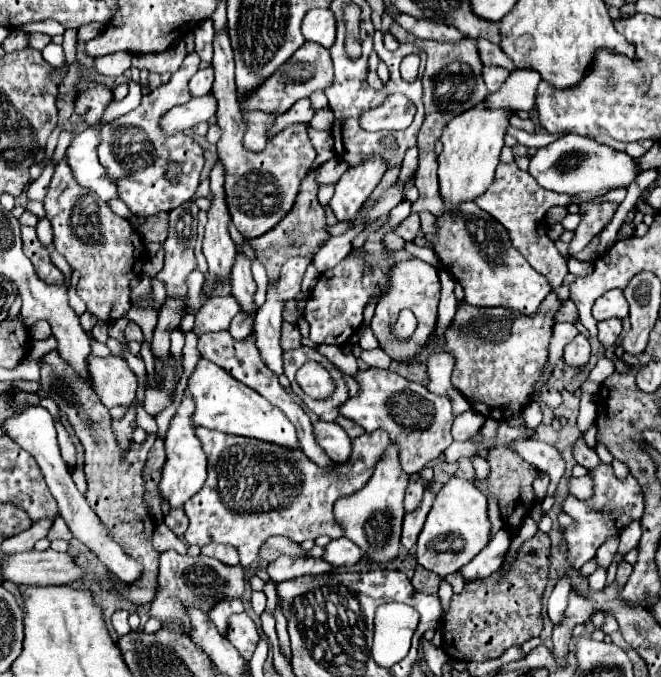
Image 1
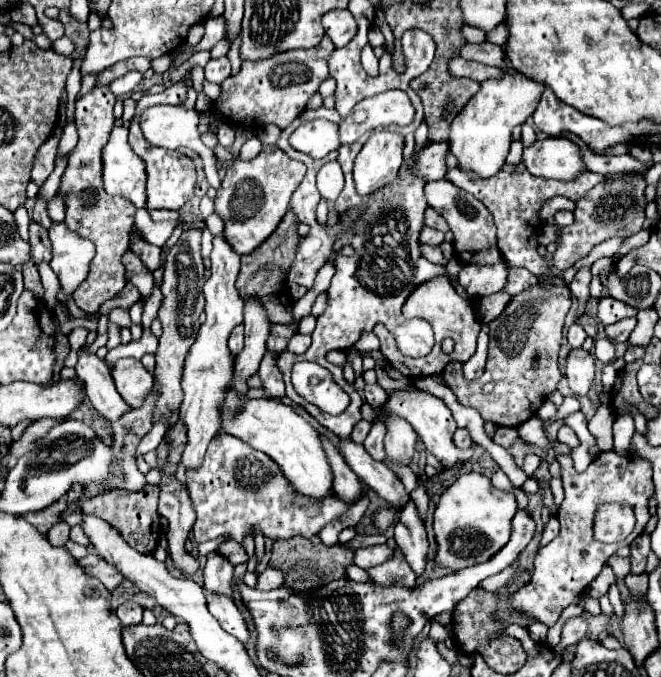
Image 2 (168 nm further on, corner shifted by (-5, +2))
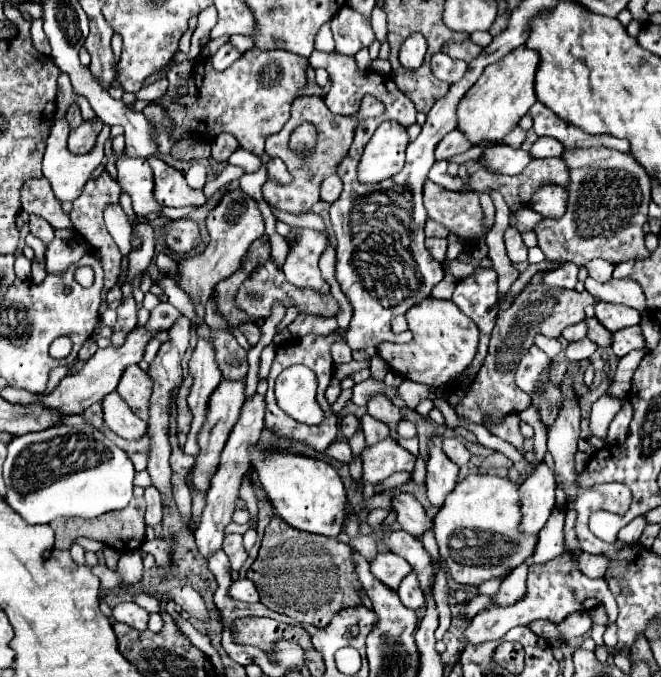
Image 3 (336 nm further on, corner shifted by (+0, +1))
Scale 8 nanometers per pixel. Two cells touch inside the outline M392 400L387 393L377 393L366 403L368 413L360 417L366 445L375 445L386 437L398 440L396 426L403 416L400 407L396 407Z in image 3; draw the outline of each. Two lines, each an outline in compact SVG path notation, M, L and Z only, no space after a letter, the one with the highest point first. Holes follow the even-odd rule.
M377 393L369 399L366 403L368 414L372 415L375 419L383 421L390 427L390 436L392 440L398 440L399 434L397 433L396 426L403 416L400 407L396 407L392 403L392 398L387 393Z
M368 413L360 417L360 424L366 439L366 445L375 445L378 441L390 436L390 427Z

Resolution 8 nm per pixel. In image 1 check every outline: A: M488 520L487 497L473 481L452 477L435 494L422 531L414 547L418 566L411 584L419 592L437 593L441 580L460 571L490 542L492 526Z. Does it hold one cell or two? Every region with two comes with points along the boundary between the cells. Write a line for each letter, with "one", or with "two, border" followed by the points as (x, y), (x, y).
A: two, border (418, 565), (432, 571), (441, 579)

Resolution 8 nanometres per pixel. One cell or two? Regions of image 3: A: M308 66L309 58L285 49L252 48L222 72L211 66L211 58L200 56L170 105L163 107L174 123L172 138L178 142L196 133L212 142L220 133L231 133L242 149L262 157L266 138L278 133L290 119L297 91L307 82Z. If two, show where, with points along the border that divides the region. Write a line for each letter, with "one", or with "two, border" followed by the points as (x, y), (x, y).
A: one

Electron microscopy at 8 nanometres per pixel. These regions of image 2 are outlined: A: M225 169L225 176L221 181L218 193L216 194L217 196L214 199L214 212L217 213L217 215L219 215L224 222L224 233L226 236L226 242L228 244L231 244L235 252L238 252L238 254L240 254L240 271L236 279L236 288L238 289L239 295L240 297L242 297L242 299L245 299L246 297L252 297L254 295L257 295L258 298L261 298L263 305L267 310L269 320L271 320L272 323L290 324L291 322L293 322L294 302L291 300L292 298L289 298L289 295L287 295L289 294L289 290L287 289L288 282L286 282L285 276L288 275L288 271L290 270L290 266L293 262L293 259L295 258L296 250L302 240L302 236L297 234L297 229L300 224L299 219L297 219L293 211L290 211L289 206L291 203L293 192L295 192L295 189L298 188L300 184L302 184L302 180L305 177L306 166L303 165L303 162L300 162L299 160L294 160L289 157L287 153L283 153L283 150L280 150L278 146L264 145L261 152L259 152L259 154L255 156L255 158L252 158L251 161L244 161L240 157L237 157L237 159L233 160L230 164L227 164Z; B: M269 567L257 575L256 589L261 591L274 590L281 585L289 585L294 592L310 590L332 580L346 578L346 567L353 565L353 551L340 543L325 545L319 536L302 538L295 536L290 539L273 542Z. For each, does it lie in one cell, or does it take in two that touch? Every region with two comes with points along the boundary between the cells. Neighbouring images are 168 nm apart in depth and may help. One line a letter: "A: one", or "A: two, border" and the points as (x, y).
A: two, border (289, 211), (284, 214), (270, 235), (255, 249), (240, 255)
B: two, border (269, 567), (277, 567), (284, 574), (284, 584)

